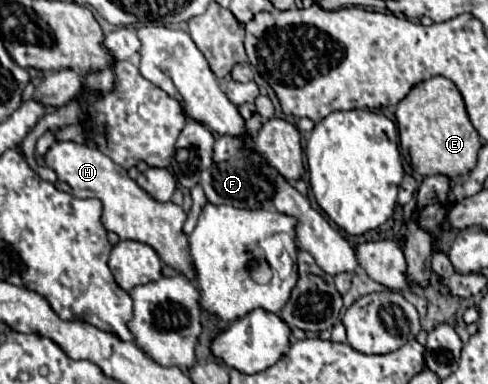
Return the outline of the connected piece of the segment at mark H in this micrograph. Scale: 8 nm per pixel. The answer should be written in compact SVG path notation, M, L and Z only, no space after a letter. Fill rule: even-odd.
M55 141L47 153L43 155L47 167L51 167L57 173L57 179L67 183L71 187L71 193L75 197L97 197L103 203L103 215L101 223L107 231L113 231L119 235L119 239L133 239L141 241L145 245L151 245L163 263L169 267L181 271L189 279L195 279L193 275L193 263L189 257L189 243L187 235L183 233L185 213L175 203L159 203L153 197L149 197L129 175L123 167L113 163L107 155L97 151L97 147L91 145L79 145L73 141Z

